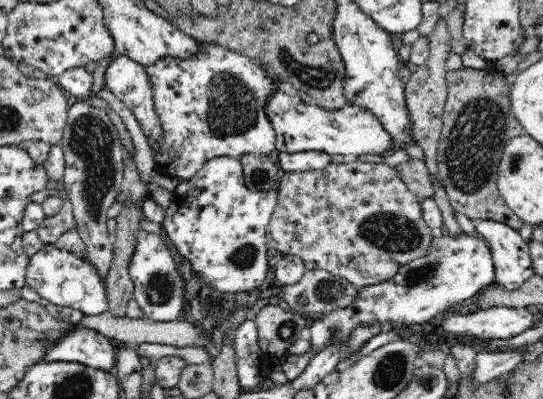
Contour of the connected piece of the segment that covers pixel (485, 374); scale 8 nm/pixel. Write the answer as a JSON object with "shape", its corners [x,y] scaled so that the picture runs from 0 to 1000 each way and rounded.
{"shape":[[[967,867],[958,875],[936,877],[917,885],[880,885],[877,890],[877,957],[901,957],[912,945],[943,932],[961,905],[971,882]]]}

